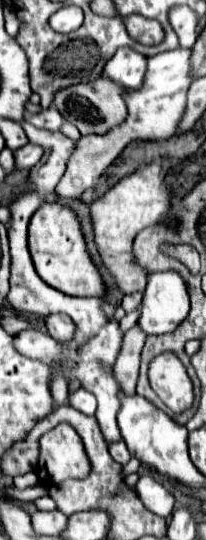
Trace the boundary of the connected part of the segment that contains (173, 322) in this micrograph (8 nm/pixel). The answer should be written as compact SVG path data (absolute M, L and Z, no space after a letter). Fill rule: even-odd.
M176 271L154 273L148 277L148 285L140 305L138 327L144 333L170 333L188 315L190 299L184 279Z

